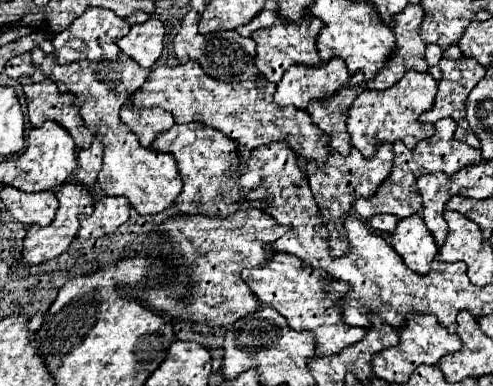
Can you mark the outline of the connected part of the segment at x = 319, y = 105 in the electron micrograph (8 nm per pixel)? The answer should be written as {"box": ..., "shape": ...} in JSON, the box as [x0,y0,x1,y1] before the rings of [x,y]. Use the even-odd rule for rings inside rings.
{"box":[308,74,366,154],"shape":[[[354,74],[350,76],[348,84],[332,94],[332,98],[322,98],[320,102],[310,102],[308,104],[308,114],[312,116],[312,122],[324,130],[330,136],[330,146],[332,150],[340,152],[340,154],[348,154],[350,146],[348,146],[348,132],[346,132],[346,114],[348,108],[352,106],[352,102],[356,100],[358,94],[362,94],[366,90],[366,80],[364,74]]]}

